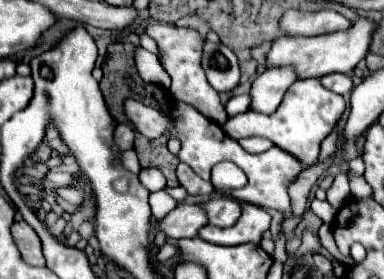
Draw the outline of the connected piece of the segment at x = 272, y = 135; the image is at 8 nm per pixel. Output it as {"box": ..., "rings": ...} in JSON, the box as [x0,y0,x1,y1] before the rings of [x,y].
{"box":[223,79,345,171],"rings":[[[319,79],[295,81],[287,89],[279,109],[273,115],[261,115],[255,111],[247,111],[239,117],[229,117],[227,123],[223,125],[223,131],[233,141],[239,141],[243,137],[265,137],[273,141],[277,147],[281,147],[283,151],[291,153],[303,165],[303,171],[305,171],[315,165],[321,153],[321,142],[327,135],[333,133],[343,111],[345,111],[345,99],[325,89]]]}

